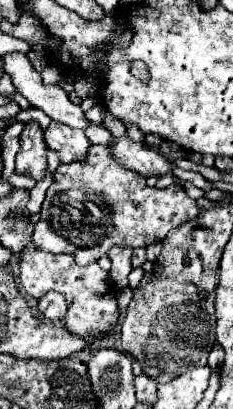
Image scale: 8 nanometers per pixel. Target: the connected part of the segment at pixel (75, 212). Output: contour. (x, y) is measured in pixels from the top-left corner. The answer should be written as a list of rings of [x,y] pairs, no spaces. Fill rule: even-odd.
[[[92,145],[84,161],[60,165],[54,183],[46,191],[40,221],[36,223],[32,243],[50,253],[72,253],[78,265],[98,261],[112,245],[148,247],[162,241],[172,229],[194,219],[200,213],[180,185],[168,189],[148,187],[140,173],[118,165],[106,145]]]

